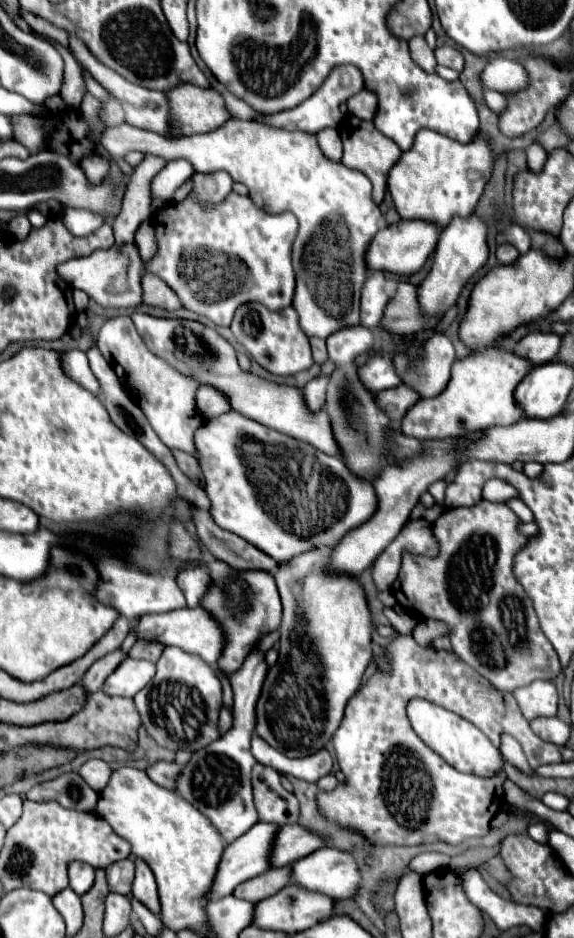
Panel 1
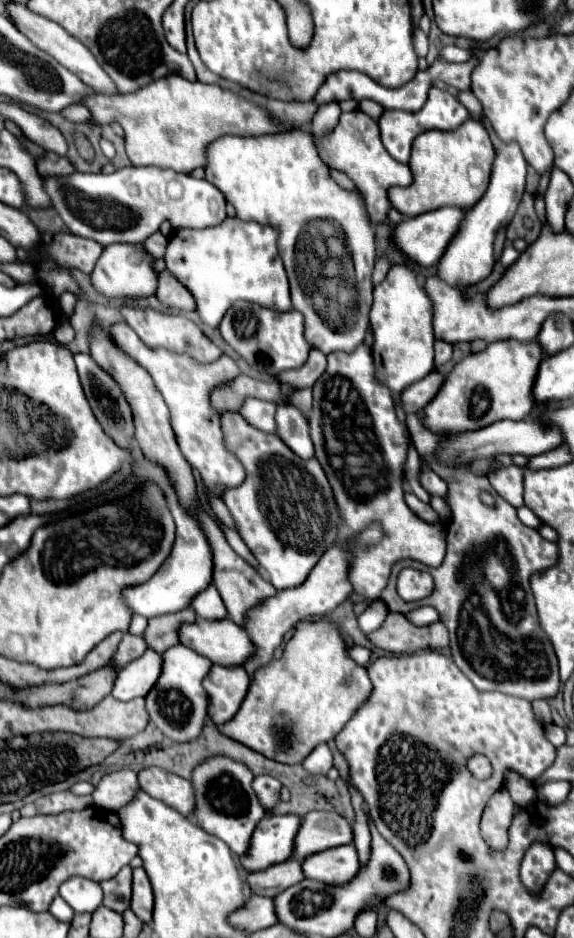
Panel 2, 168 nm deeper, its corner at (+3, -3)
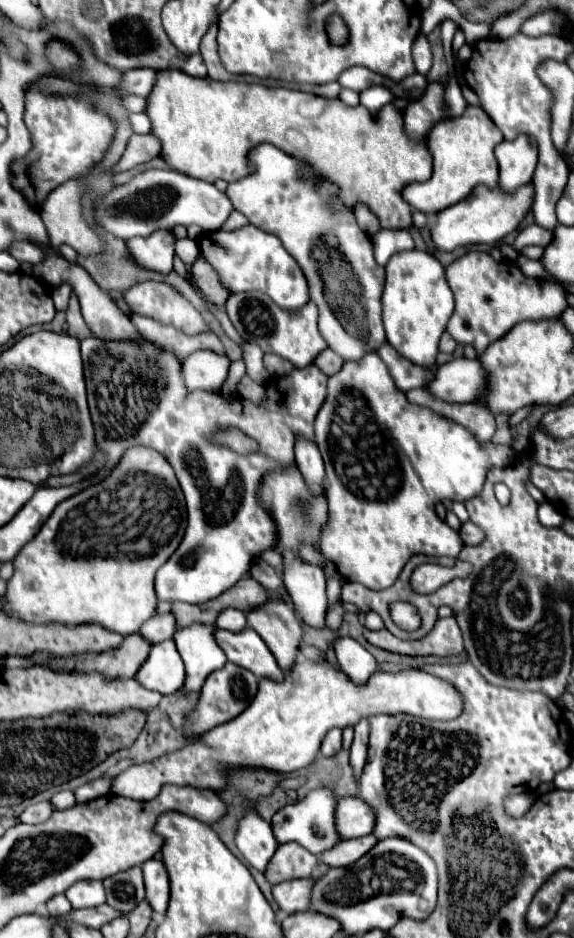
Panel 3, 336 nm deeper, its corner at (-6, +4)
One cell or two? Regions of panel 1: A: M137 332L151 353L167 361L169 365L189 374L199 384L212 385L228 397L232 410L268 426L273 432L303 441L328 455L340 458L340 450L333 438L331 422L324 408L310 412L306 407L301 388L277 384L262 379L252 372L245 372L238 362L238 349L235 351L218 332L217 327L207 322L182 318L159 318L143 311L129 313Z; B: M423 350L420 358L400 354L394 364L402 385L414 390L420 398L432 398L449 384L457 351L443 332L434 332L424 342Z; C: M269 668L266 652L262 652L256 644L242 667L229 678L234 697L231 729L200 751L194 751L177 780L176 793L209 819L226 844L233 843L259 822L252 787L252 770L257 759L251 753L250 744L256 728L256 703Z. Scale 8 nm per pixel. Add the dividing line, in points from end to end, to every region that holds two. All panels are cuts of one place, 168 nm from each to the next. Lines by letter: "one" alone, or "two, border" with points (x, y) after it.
A: one
B: one
C: one

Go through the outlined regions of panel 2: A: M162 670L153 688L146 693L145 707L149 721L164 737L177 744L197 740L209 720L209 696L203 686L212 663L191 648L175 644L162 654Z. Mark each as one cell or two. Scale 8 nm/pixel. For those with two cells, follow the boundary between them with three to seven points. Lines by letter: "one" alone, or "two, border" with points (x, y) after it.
A: one

